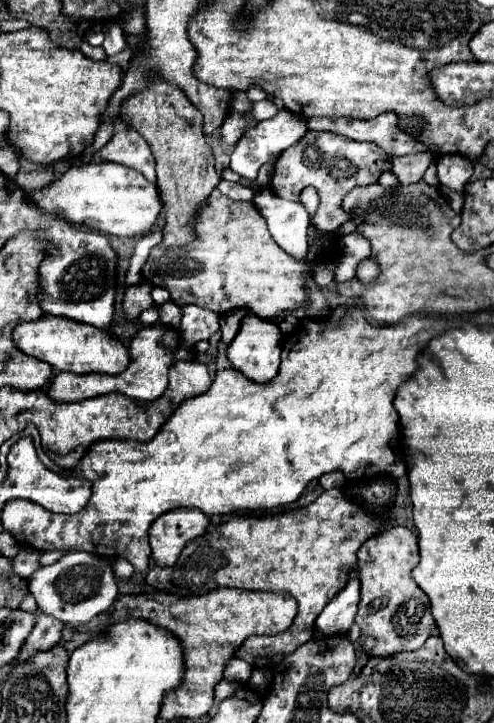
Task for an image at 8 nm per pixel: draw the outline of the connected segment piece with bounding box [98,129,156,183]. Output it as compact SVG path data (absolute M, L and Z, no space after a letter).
M122 129L112 135L108 145L98 151L98 155L106 161L122 163L126 167L132 167L140 171L148 181L156 181L154 173L154 155L150 151L150 145L144 141L142 135L134 129Z

